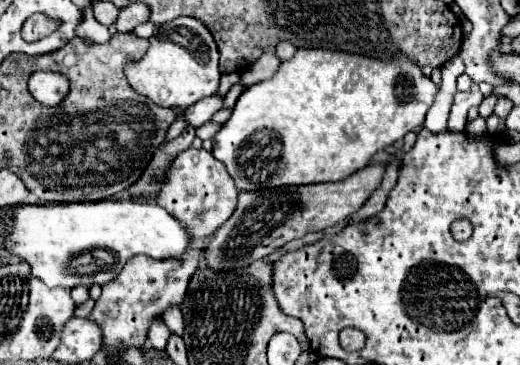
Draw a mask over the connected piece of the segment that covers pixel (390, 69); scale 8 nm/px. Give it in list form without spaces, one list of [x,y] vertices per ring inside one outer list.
[[[298,48],[290,60],[280,62],[272,78],[240,94],[230,118],[214,136],[212,154],[226,166],[236,188],[242,192],[340,182],[356,170],[362,170],[378,150],[384,150],[384,146],[402,140],[410,130],[422,126],[436,92],[436,84],[416,64],[404,58],[404,54],[386,62],[324,48]]]

